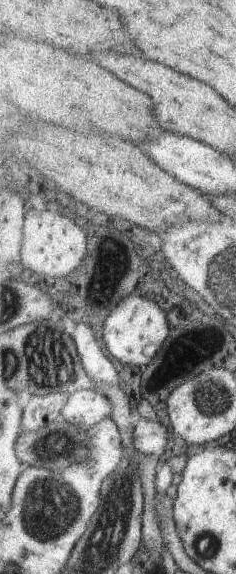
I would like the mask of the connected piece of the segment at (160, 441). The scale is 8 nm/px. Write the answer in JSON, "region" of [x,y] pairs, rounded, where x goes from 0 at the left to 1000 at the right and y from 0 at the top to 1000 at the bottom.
{"region":[[[597,728],[568,746],[564,770],[614,793],[686,793],[708,770],[703,749],[674,733]]]}

